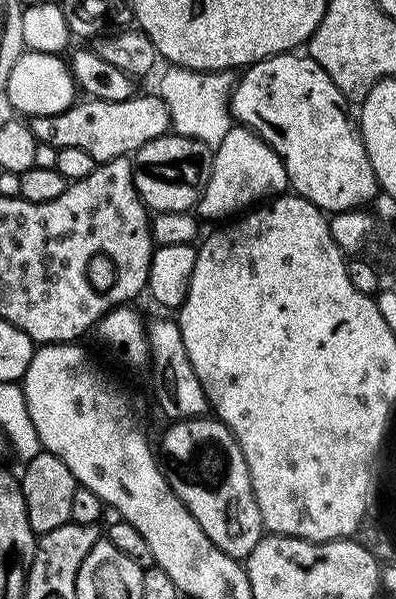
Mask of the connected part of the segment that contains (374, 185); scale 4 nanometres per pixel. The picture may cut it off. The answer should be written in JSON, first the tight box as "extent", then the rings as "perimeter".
{"extent":[231,51,380,214],"perimeter":[[[295,51],[279,53],[276,57],[266,57],[255,65],[246,66],[231,91],[231,116],[240,126],[248,127],[265,144],[271,145],[273,151],[284,161],[290,188],[298,196],[309,199],[309,203],[322,209],[324,214],[346,213],[349,209],[366,206],[366,201],[373,200],[380,188],[363,146],[359,126],[352,114],[350,117],[342,109],[345,98],[333,79],[325,75],[325,71],[311,56],[298,57],[299,55]]]}

